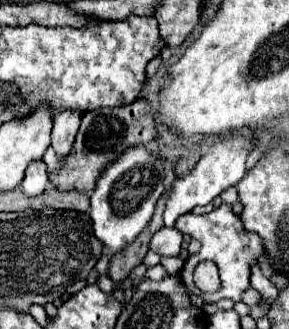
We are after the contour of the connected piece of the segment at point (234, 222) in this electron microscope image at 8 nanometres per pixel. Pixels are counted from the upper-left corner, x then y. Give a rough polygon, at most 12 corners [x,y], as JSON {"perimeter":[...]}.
{"perimeter":[[228,204],[176,220],[182,234],[200,242],[180,278],[200,296],[192,272],[212,260],[238,302],[250,286],[250,266],[266,254]]}

